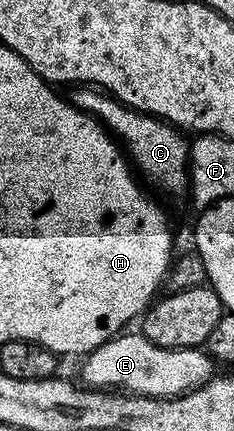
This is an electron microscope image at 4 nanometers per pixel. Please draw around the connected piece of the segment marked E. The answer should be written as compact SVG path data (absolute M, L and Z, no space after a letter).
M141 332L127 333L116 334L82 359L82 381L88 387L108 392L144 394L150 398L176 398L205 385L216 373L216 363L206 349L170 350L153 344Z

